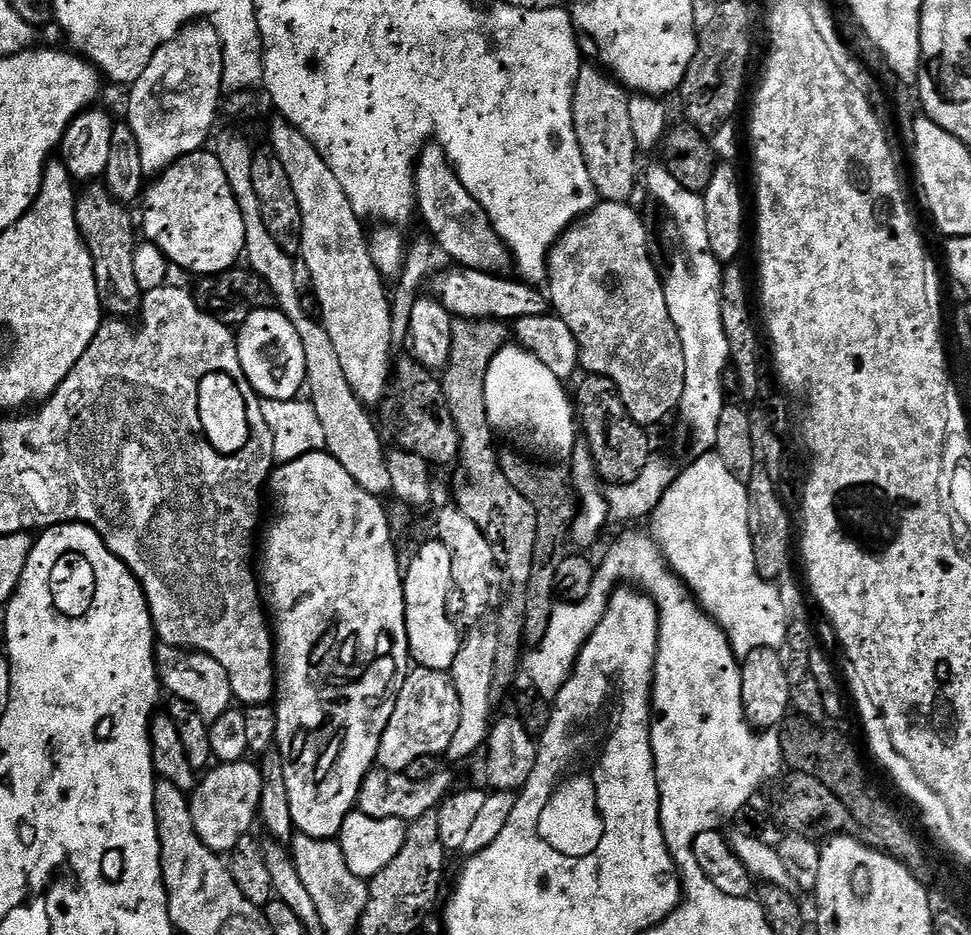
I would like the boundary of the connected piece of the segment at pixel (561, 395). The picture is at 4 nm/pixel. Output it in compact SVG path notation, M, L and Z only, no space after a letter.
M501 348L494 362L490 362L490 370L486 370L486 414L490 418L493 433L513 440L516 443L513 445L527 450L533 457L547 458L552 462L567 461L578 447L578 416L574 411L573 401L569 393L568 396L564 393L564 388L562 381L547 366L542 366L542 362L538 362L538 358L534 358L534 354L530 354L525 348Z

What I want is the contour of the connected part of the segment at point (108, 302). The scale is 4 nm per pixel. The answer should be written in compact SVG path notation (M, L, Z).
M92 182L76 197L76 221L80 236L90 250L94 262L94 278L98 286L101 305L108 308L113 317L128 318L141 307L142 293L138 278L134 278L134 256L138 243L138 232L132 229L132 216L127 207L114 199L107 187Z

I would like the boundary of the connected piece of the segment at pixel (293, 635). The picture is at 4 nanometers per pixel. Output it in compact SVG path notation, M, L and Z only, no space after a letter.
M327 450L308 452L302 457L294 461L288 461L285 464L279 465L273 471L270 477L270 496L272 492L272 521L268 524L268 533L263 533L262 536L262 548L264 544L264 553L259 553L258 556L258 580L262 585L263 595L266 597L266 608L270 613L271 623L274 625L274 664L278 669L278 701L275 705L276 710L276 744L278 745L278 751L284 758L284 769L286 770L286 792L289 795L290 801L290 812L292 818L293 827L301 834L308 835L315 840L328 840L335 839L341 830L342 822L349 815L351 811L355 809L357 802L359 801L361 784L368 777L369 772L373 771L374 765L376 764L376 755L378 754L378 746L380 745L380 739L382 734L386 730L386 726L390 722L390 718L394 714L394 706L396 705L396 699L398 694L402 690L404 680L407 678L410 671L410 657L408 651L408 640L407 640L407 624L406 618L404 617L404 576L402 575L402 562L400 566L400 560L396 557L398 552L397 545L392 543L392 531L388 525L388 513L385 505L382 503L381 497L372 496L366 490L362 490L358 486L358 482L354 482L354 478L350 478L350 474L346 474L346 470L342 470L342 466L337 462Z

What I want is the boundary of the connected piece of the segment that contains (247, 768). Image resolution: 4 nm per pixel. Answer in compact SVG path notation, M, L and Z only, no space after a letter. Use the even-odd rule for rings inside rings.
M245 758L229 764L217 763L211 770L203 773L190 796L192 821L198 838L202 838L202 842L212 852L231 852L243 836L253 831L252 823L257 823L261 798L262 774L251 759Z

